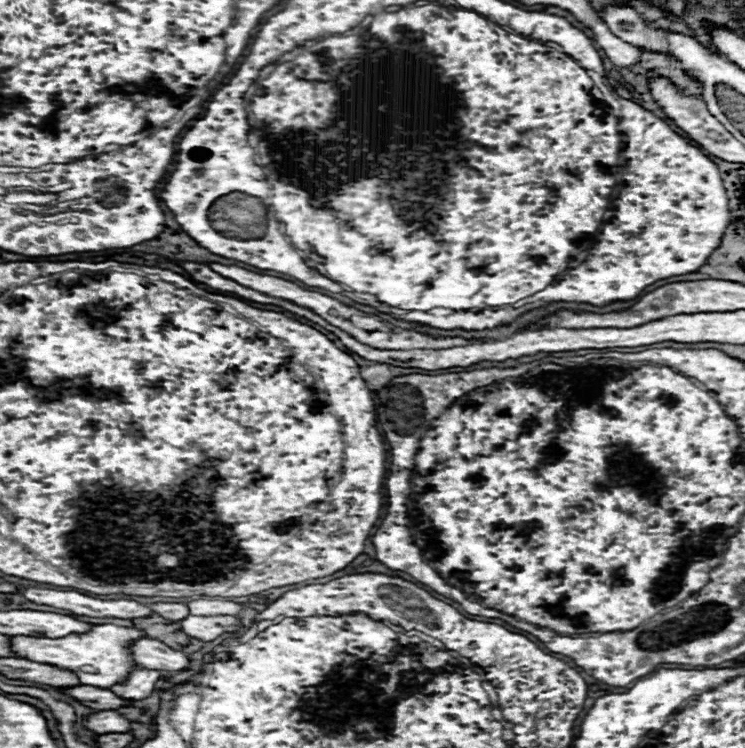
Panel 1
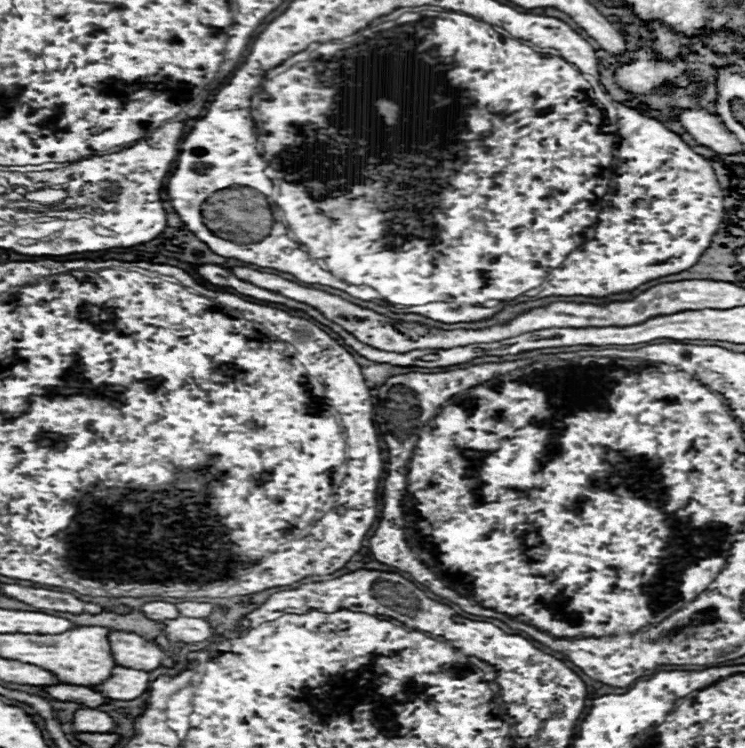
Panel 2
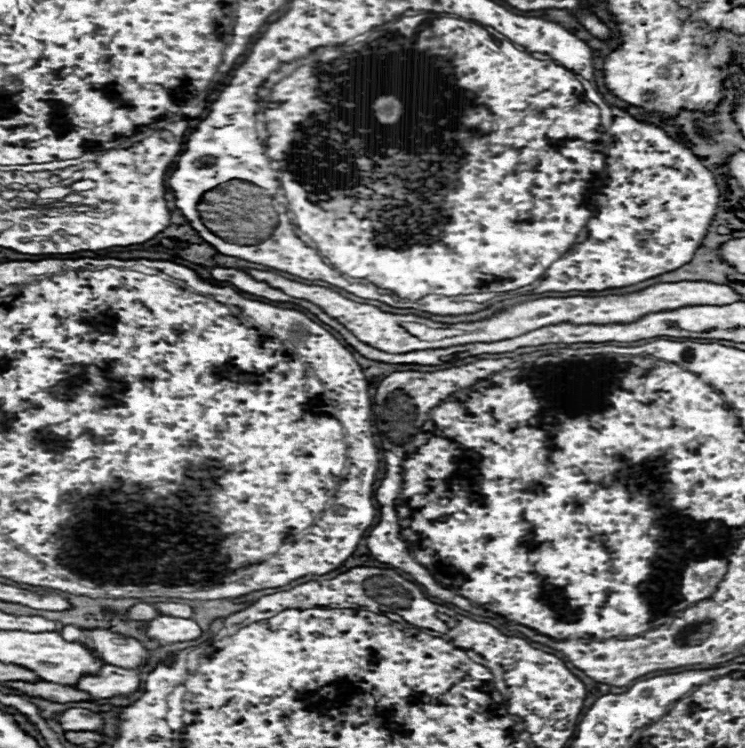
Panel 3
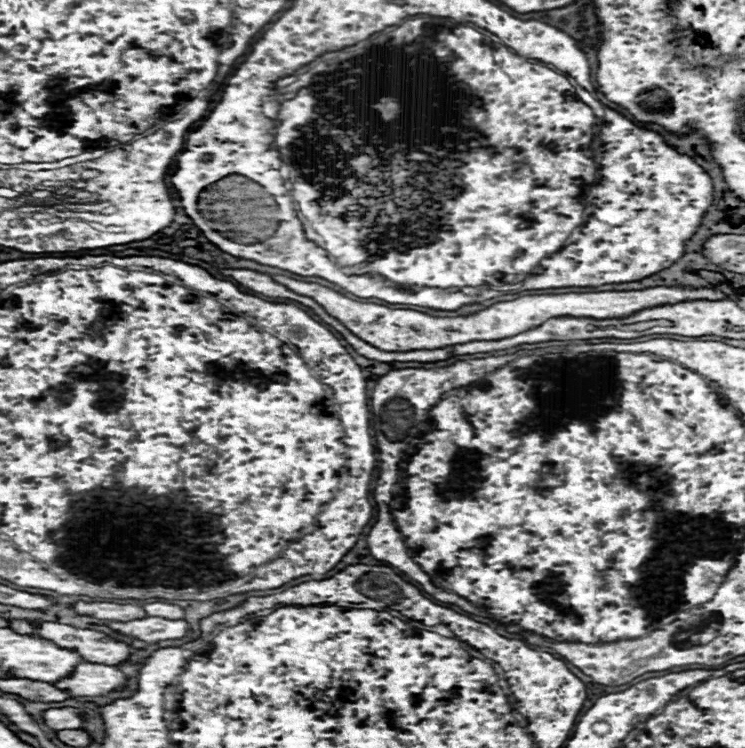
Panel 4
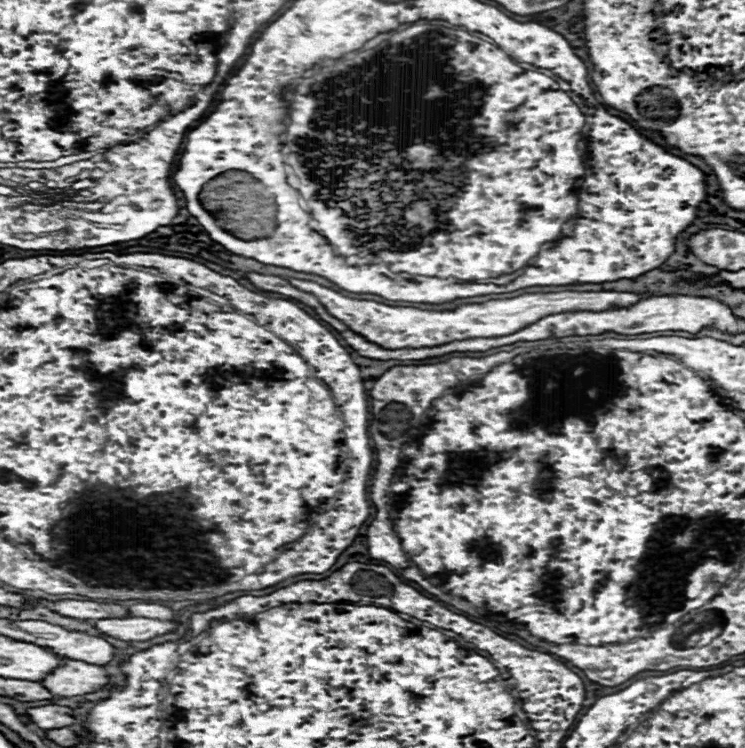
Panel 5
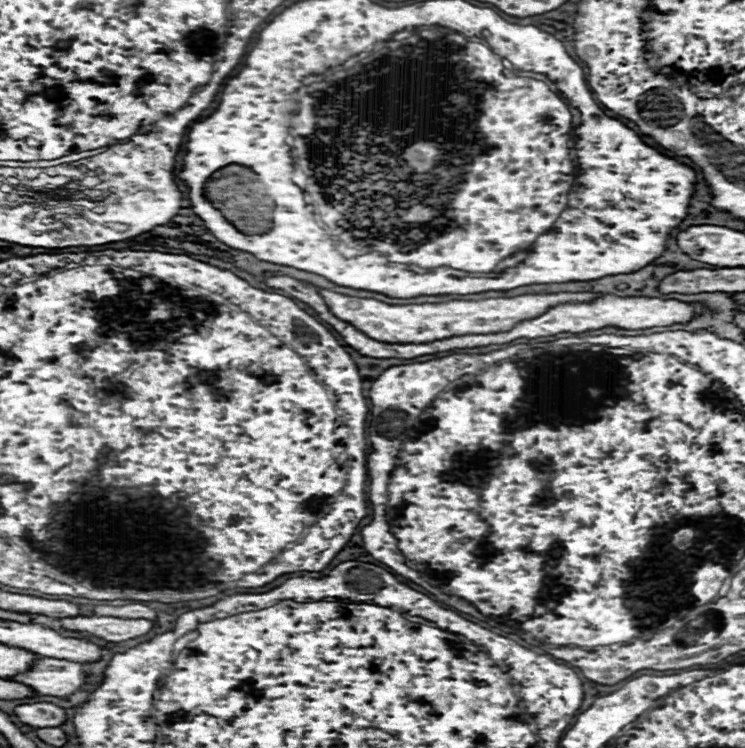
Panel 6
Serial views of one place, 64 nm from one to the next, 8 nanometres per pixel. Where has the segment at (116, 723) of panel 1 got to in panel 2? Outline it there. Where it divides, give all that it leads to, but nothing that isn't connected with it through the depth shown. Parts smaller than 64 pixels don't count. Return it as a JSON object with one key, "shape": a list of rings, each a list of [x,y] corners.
{"shape":[[[84,708],[76,712],[74,728],[78,732],[112,732],[116,728],[116,722],[106,712]]]}

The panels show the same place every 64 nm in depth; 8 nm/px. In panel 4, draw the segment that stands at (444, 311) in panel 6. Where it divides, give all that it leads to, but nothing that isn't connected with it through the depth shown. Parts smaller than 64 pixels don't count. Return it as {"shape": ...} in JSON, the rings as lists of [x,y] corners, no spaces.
{"shape":[[[272,276],[278,284],[290,288],[292,292],[298,292],[300,296],[310,296],[330,316],[346,324],[354,336],[360,340],[366,340],[374,344],[376,348],[382,348],[386,352],[406,352],[406,350],[434,350],[454,344],[466,344],[474,340],[498,340],[498,338],[510,338],[518,332],[526,332],[526,328],[536,328],[538,324],[544,324],[546,320],[554,316],[574,316],[574,318],[596,318],[596,320],[608,320],[610,316],[632,316],[634,312],[640,312],[642,308],[658,306],[658,304],[678,304],[682,300],[728,300],[728,296],[722,290],[714,288],[690,288],[690,286],[654,286],[646,290],[632,290],[632,292],[590,292],[590,294],[544,294],[544,296],[522,296],[512,302],[498,302],[478,314],[470,316],[458,316],[458,318],[434,318],[422,312],[414,310],[390,310],[386,306],[378,304],[364,304],[350,300],[342,296],[340,292],[334,292],[320,284],[300,282],[288,276]]]}

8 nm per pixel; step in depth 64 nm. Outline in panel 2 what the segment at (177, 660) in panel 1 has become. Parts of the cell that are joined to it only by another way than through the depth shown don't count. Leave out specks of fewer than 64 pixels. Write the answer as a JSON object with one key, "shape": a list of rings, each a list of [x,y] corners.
{"shape":[[[112,632],[110,634],[110,644],[114,658],[120,666],[126,668],[136,668],[136,670],[154,670],[158,666],[174,666],[176,660],[166,654],[162,646],[156,642],[148,642],[138,634],[130,632]]]}

